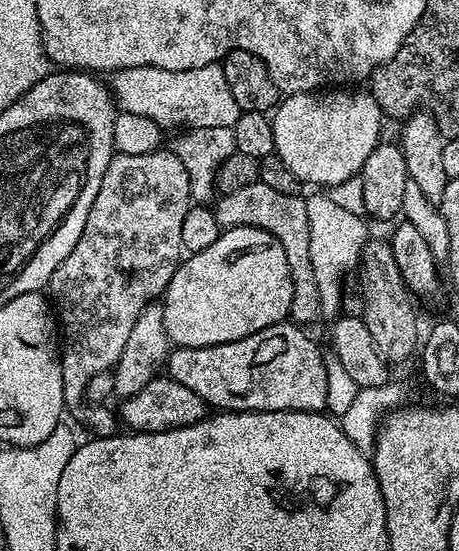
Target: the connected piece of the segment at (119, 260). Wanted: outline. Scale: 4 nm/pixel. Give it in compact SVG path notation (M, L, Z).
M171 149L137 155L113 154L102 177L102 185L98 185L98 197L94 197L94 205L90 205L78 245L74 245L74 249L70 249L70 257L54 269L50 299L62 332L60 364L64 406L95 438L117 434L120 423L115 412L108 409L109 406L86 401L86 387L93 376L115 368L122 357L122 349L126 349L126 340L134 329L134 321L138 321L142 309L159 300L170 285L182 262L182 220L193 205L190 177Z

